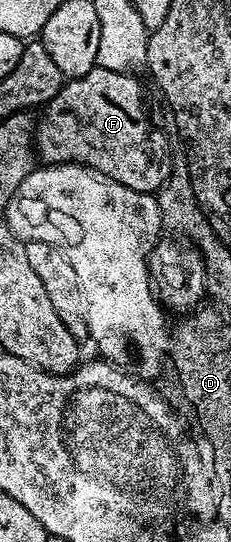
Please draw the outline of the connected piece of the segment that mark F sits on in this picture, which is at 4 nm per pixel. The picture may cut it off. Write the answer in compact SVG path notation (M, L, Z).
M95 68L82 78L68 79L35 126L35 154L45 164L80 164L96 173L106 174L111 180L123 184L140 194L153 194L161 189L171 173L171 154L165 151L165 138L153 130L145 102L141 99L141 86L132 73L111 72Z

